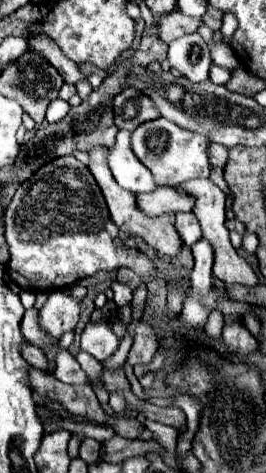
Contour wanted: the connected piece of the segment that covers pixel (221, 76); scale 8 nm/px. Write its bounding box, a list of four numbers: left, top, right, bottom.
[210,66,230,84]

